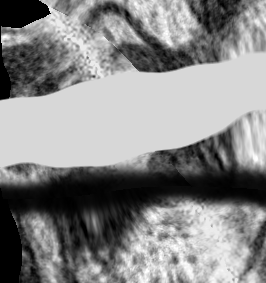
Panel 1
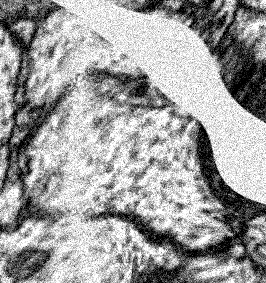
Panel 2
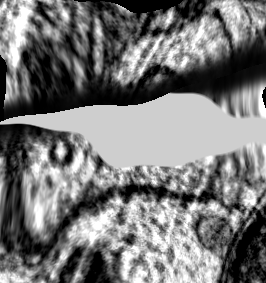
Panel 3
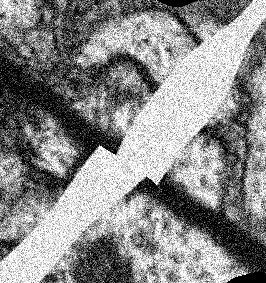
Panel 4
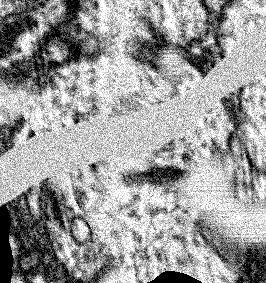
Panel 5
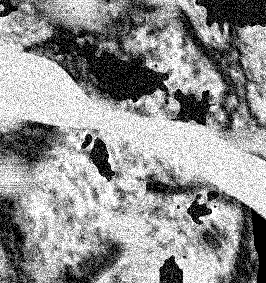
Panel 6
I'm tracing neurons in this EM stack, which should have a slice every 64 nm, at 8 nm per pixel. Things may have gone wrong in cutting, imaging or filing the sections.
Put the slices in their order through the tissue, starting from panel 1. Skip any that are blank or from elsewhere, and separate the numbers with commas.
1, 5, 3, 4, 2, 6

